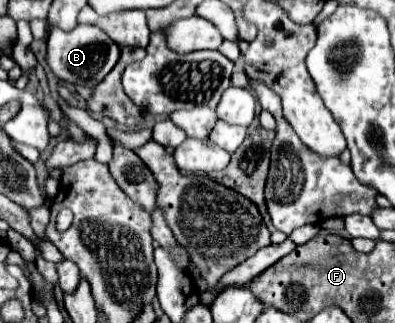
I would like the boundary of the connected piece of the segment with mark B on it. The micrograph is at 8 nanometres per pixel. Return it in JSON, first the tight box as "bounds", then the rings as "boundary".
{"bounds":[45,25,121,87],"boundary":[[[77,25],[73,31],[61,31],[59,27],[53,27],[49,37],[47,37],[47,53],[45,61],[51,67],[51,71],[57,75],[59,81],[67,85],[83,85],[83,87],[97,87],[105,75],[115,67],[119,59],[121,47],[105,35],[99,27],[93,25]]]}

